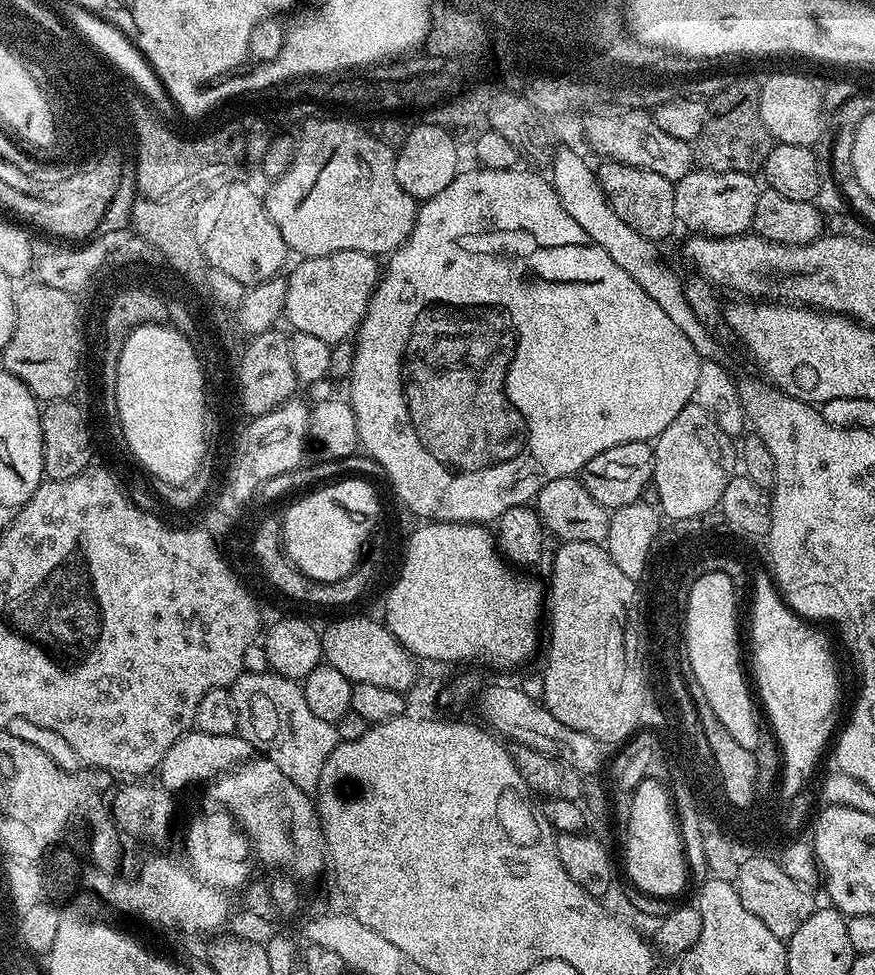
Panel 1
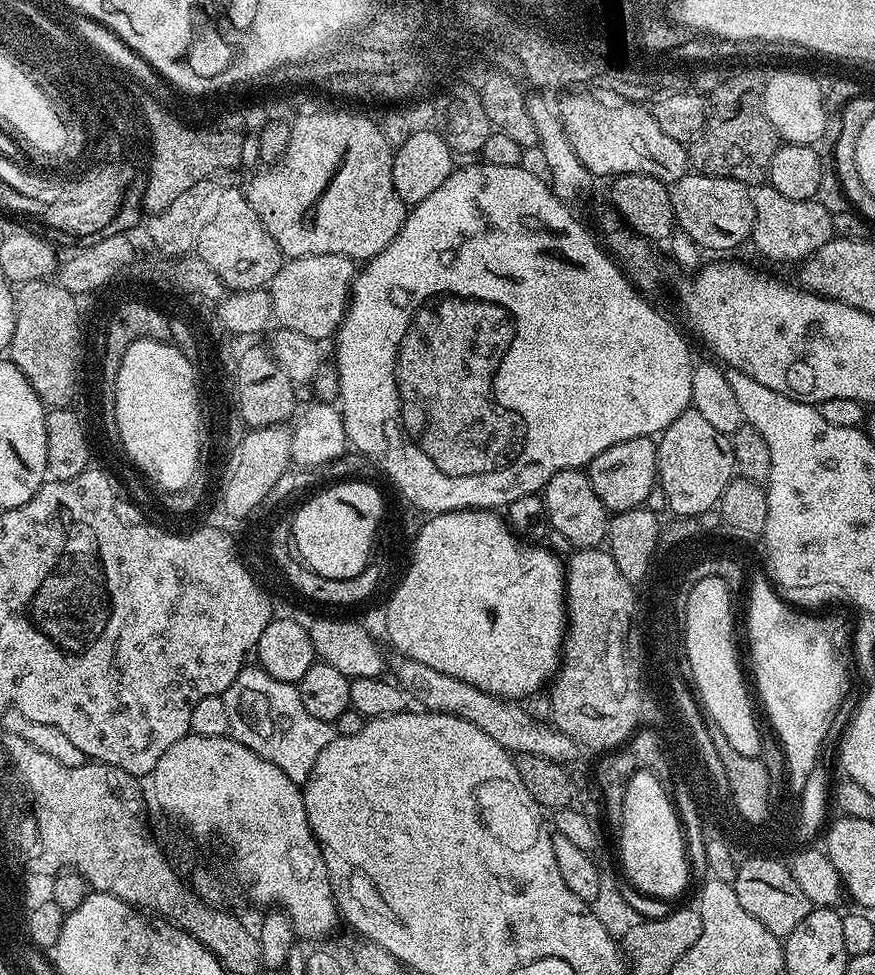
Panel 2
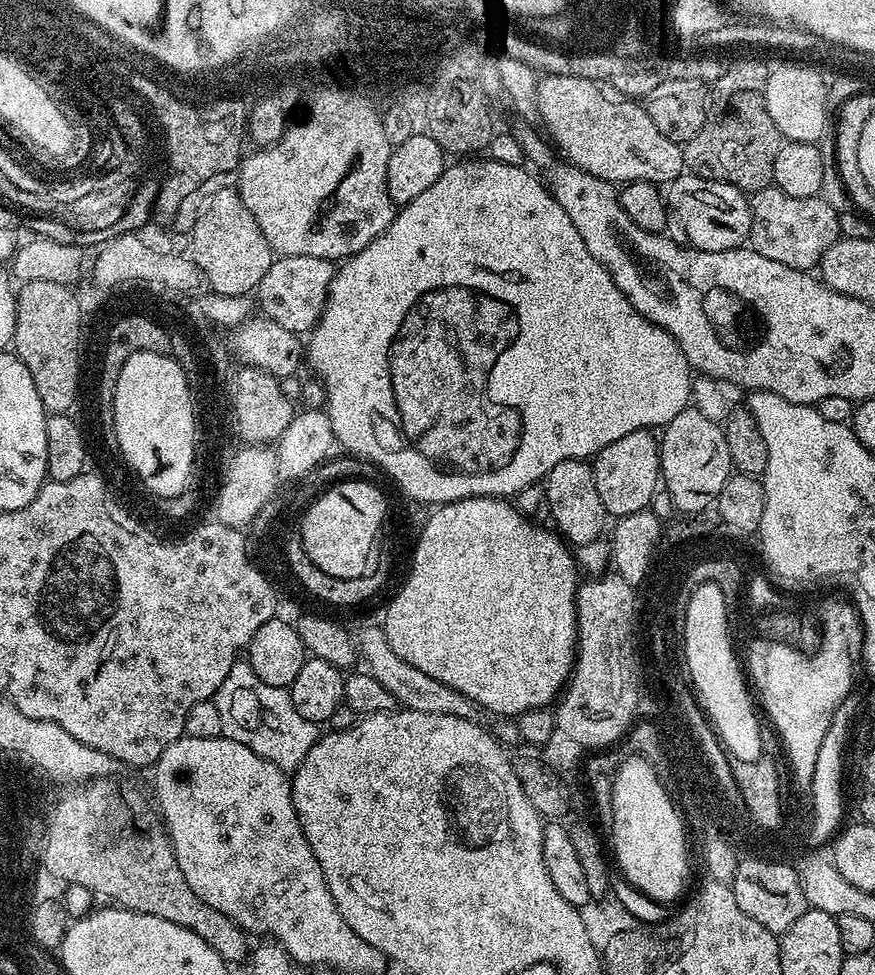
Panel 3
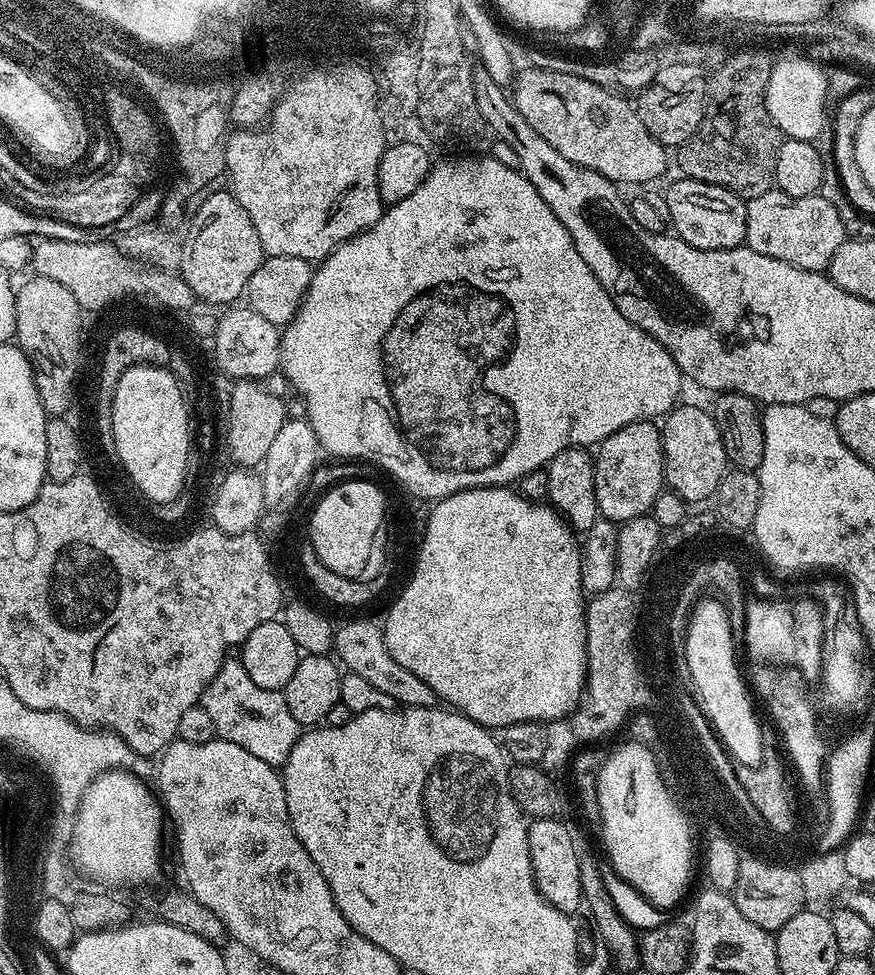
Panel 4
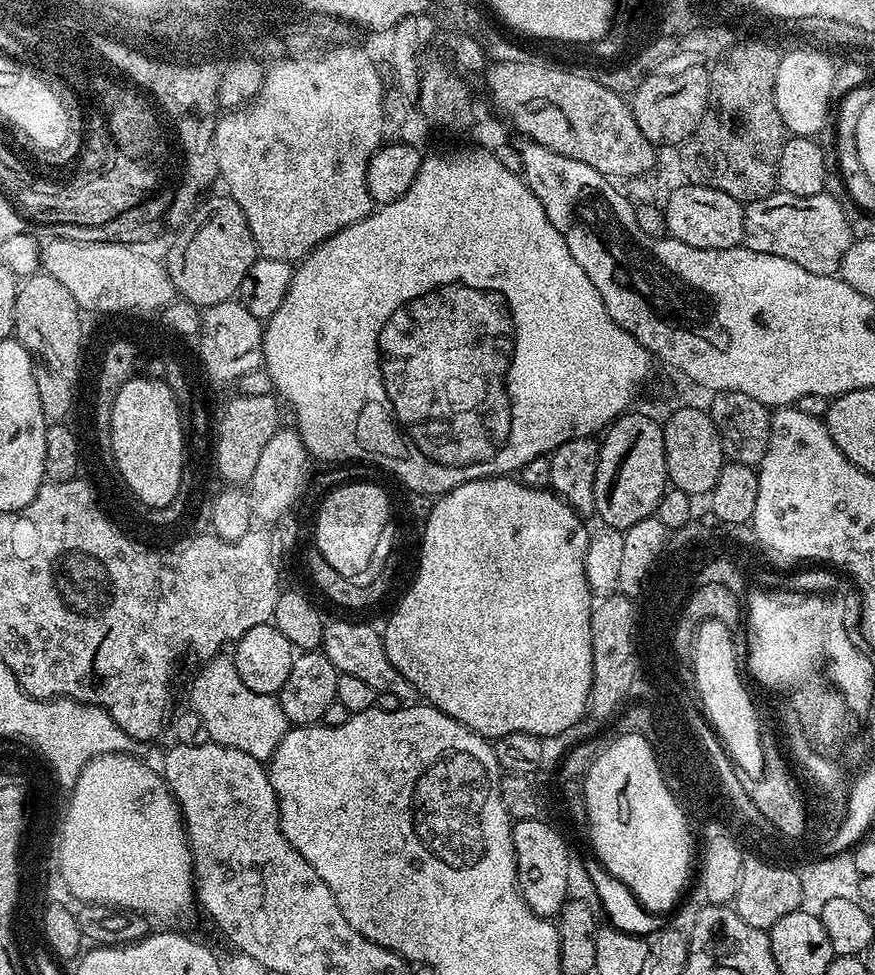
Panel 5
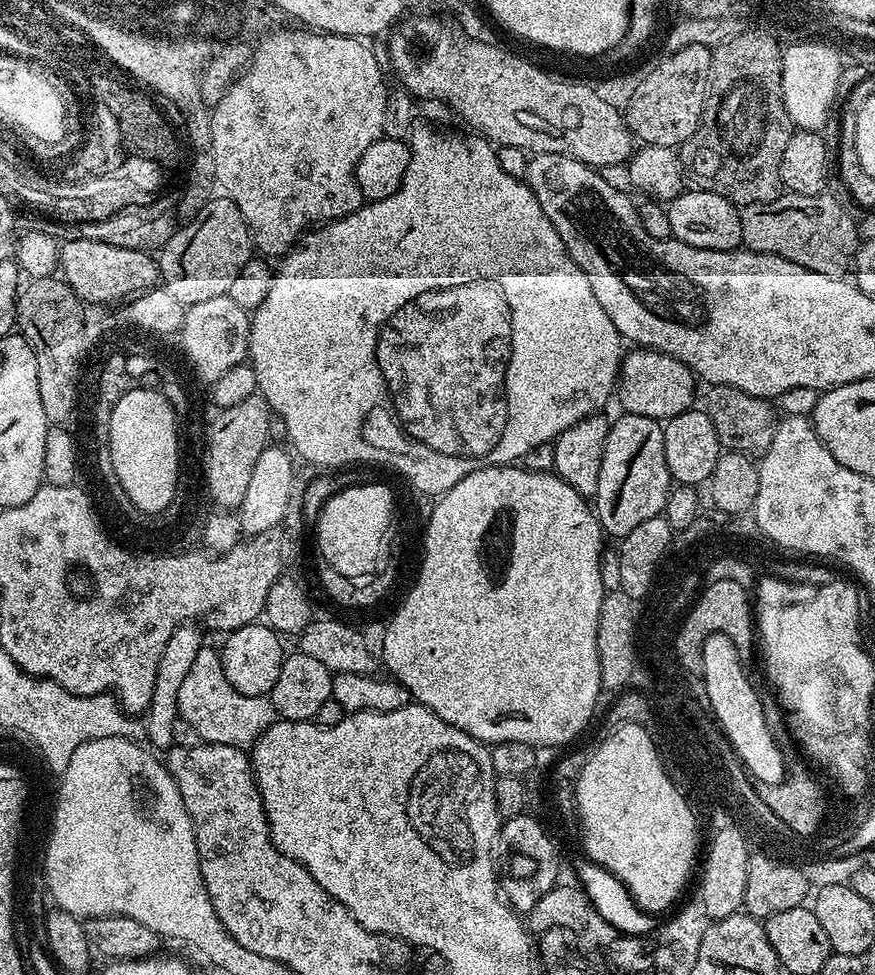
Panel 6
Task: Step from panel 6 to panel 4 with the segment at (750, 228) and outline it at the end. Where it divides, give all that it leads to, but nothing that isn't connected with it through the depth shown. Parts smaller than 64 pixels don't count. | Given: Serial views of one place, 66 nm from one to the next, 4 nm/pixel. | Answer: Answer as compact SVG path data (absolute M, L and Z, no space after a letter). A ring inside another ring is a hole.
M773 190L747 201L747 206L744 244L756 254L778 258L790 266L798 266L811 272L824 272L828 263L834 258L834 250L838 250L838 246L842 246L846 239L844 221L838 216L834 206L819 194L806 198L790 198L790 194Z

